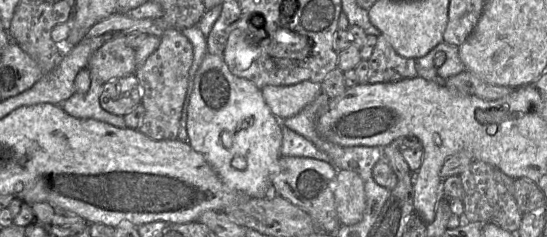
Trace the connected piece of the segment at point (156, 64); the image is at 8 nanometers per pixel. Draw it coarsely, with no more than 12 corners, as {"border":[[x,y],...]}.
{"border":[[168,28],[135,71],[138,131],[177,140],[193,47]]}

